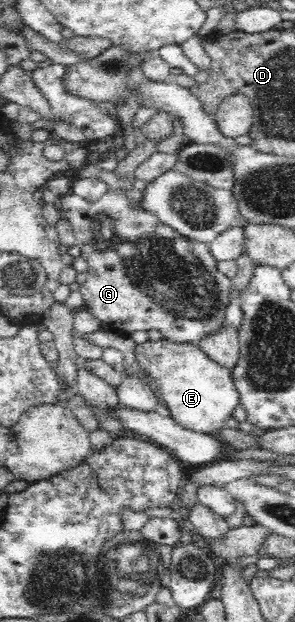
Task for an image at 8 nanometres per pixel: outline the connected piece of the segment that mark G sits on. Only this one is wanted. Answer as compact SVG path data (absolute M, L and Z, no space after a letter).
M123 189L105 190L103 194L93 201L79 197L73 192L64 194L58 198L57 201L58 210L60 216L70 222L73 227L74 235L76 236L76 244L80 247L80 254L87 260L86 280L80 284L80 293L85 299L83 307L87 312L90 312L95 318L99 319L100 326L107 328L115 328L116 330L123 330L123 332L137 332L137 330L159 330L161 335L164 336L165 340L175 343L187 343L187 344L199 344L202 339L211 337L213 332L217 332L223 328L223 326L229 326L230 322L227 321L225 310L229 306L229 288L232 286L232 280L229 279L225 274L219 272L217 269L217 260L213 258L211 251L209 250L208 244L201 241L191 240L186 236L181 236L173 227L167 226L157 218L157 215L151 213L147 209L137 205L133 199L127 198L127 194Z

